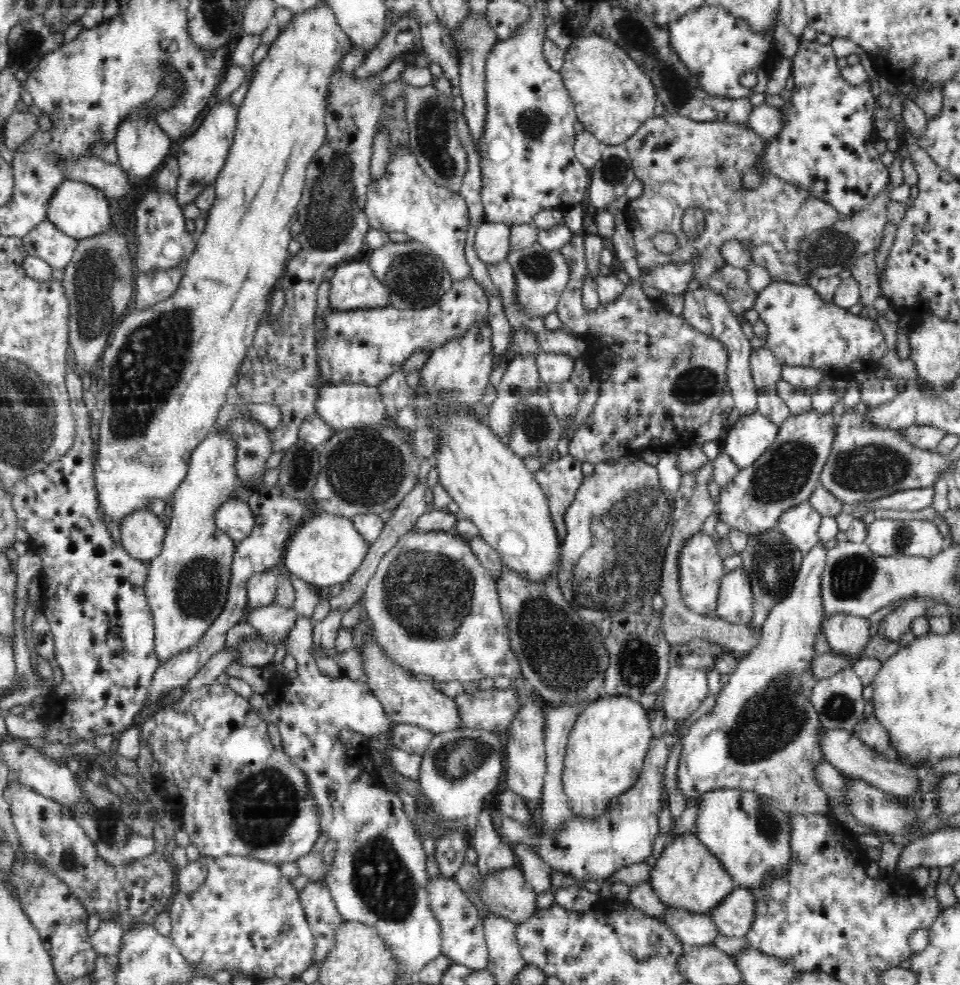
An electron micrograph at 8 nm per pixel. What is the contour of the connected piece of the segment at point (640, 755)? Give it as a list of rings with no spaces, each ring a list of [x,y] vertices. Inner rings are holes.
[[[608,694],[608,696],[601,696],[584,707],[584,710],[578,715],[578,718],[572,727],[572,733],[570,734],[568,740],[568,746],[566,746],[566,758],[564,758],[564,770],[562,770],[562,786],[564,787],[564,792],[568,796],[570,801],[570,808],[573,810],[573,814],[578,816],[585,816],[585,818],[598,818],[600,814],[608,812],[608,808],[611,805],[614,798],[618,798],[620,794],[624,794],[627,790],[630,790],[634,786],[634,782],[638,780],[640,772],[642,772],[643,764],[647,755],[647,750],[650,748],[651,741],[653,740],[653,733],[650,729],[650,720],[652,718],[651,714],[645,711],[645,708],[639,703],[638,700],[632,700],[627,696],[622,696],[621,694]]]

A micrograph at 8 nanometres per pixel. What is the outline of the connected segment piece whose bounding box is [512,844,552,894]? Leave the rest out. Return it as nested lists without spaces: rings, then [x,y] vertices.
[[[517,844],[512,846],[512,849],[520,862],[520,870],[524,873],[528,885],[532,886],[532,889],[538,894],[551,890],[552,870],[547,862],[544,862],[540,855],[526,845]]]

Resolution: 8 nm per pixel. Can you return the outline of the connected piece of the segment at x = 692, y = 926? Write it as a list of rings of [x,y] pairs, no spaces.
[[[667,907],[664,916],[657,918],[664,921],[687,948],[714,945],[721,935],[716,923],[706,914]]]

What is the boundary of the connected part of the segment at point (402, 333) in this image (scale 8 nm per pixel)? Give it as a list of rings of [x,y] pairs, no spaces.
[[[468,277],[459,281],[453,281],[452,286],[448,289],[448,292],[445,292],[442,295],[442,298],[438,303],[433,304],[432,306],[427,306],[426,308],[422,308],[420,310],[400,310],[398,308],[394,308],[393,306],[382,306],[382,308],[360,308],[360,310],[333,310],[333,308],[329,308],[328,306],[328,310],[328,315],[324,316],[323,319],[325,336],[323,341],[316,342],[316,363],[318,363],[320,371],[322,371],[323,378],[326,378],[329,384],[364,383],[368,386],[376,387],[380,383],[384,382],[384,380],[386,380],[390,374],[400,371],[405,360],[410,358],[410,356],[412,356],[412,354],[414,354],[416,351],[425,350],[431,354],[434,350],[436,350],[436,348],[440,348],[440,346],[448,344],[452,338],[463,337],[468,330],[471,330],[471,328],[474,328],[474,326],[478,326],[478,324],[480,324],[480,320],[487,320],[488,297],[480,284],[476,283],[472,277]]]

